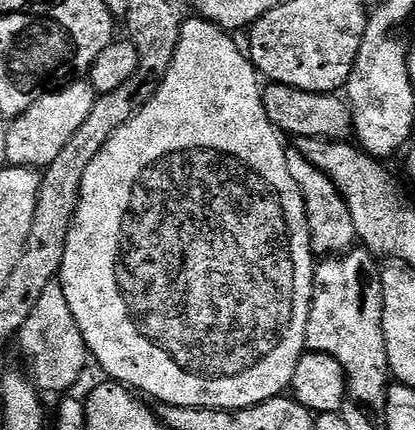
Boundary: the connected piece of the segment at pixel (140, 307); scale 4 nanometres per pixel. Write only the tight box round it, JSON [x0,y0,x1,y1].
[60,18,316,410]

